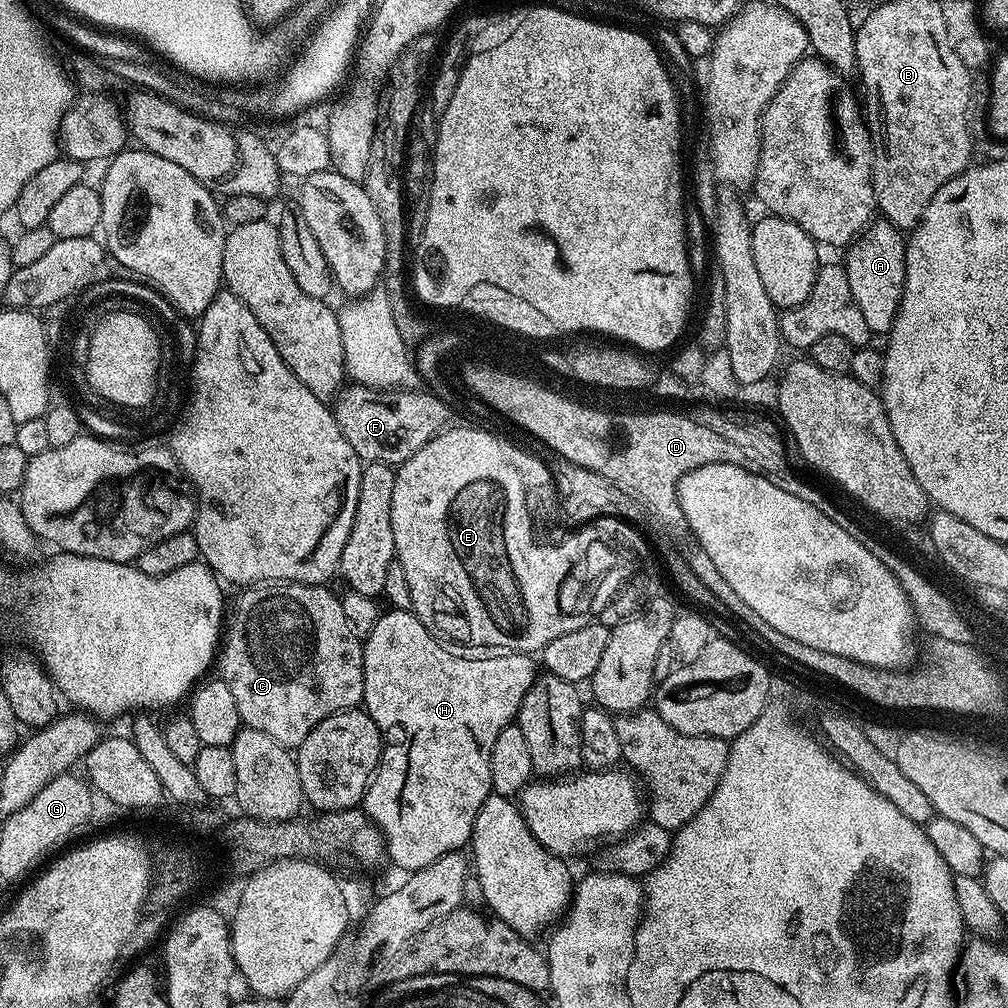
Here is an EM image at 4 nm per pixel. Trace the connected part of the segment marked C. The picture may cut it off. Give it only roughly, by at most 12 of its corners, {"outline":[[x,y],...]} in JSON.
{"outline":[[264,582],[218,652],[247,727],[295,750],[364,699],[331,587]]}

